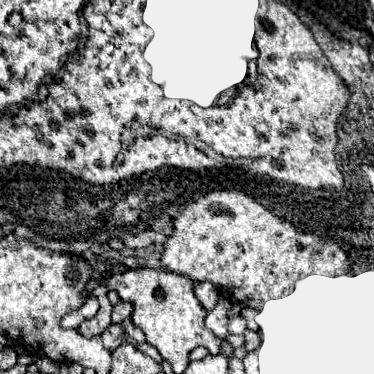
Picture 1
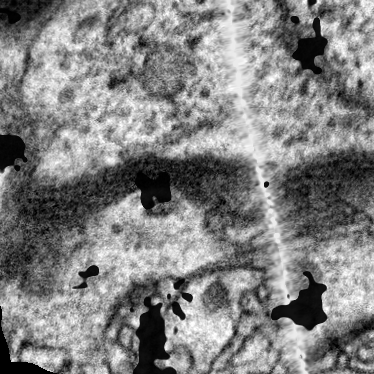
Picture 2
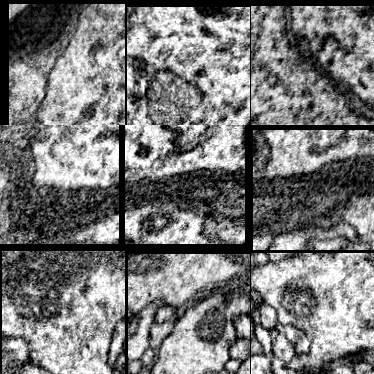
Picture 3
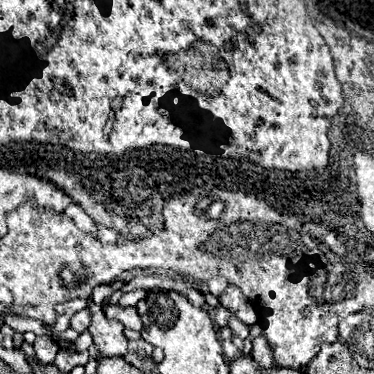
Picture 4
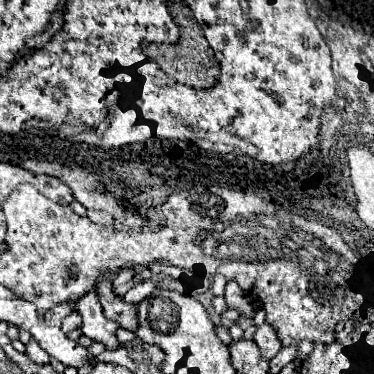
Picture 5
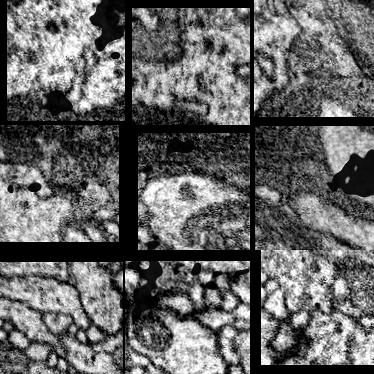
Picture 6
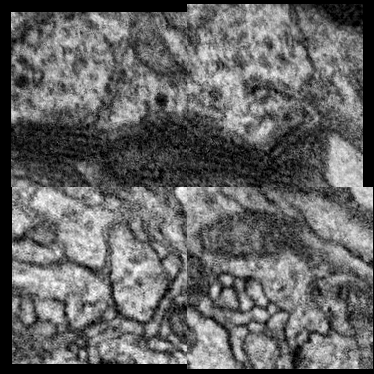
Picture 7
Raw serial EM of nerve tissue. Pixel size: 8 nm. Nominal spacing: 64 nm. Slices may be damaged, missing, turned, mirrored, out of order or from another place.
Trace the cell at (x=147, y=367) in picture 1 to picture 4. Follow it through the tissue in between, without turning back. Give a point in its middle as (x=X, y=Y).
(x=107, y=334)

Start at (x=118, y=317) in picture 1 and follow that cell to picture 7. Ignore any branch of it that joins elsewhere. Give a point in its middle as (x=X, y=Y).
(x=173, y=263)

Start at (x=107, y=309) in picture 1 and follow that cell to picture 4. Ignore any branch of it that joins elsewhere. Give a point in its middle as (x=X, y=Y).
(x=80, y=321)

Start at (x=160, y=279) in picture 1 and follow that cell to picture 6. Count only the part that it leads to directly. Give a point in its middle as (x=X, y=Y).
(x=182, y=348)

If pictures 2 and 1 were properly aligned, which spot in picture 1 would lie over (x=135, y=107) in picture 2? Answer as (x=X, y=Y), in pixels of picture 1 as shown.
(x=235, y=113)

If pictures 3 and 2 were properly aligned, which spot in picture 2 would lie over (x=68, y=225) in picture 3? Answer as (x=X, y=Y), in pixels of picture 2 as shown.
(x=79, y=207)

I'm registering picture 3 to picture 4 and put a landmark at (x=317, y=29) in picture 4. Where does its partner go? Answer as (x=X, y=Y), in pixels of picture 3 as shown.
(x=64, y=47)

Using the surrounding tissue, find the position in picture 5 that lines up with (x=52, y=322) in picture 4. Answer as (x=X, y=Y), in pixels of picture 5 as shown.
(x=46, y=323)

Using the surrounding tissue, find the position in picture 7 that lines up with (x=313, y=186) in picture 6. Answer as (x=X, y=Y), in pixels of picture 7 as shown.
(x=331, y=203)

